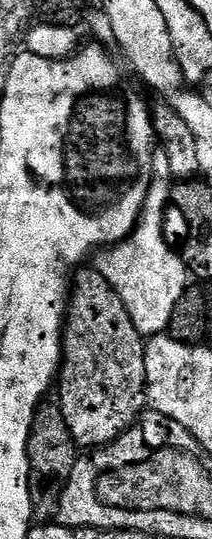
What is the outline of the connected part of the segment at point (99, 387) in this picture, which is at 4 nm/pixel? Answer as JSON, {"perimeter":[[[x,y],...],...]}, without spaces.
{"perimeter":[[[93,265],[76,268],[71,279],[71,294],[67,300],[67,310],[63,320],[59,406],[63,413],[63,421],[67,421],[67,429],[78,448],[96,449],[114,443],[146,410],[145,345],[146,340],[139,333],[139,329],[135,329],[119,293],[115,293],[107,277],[100,275]]]}

